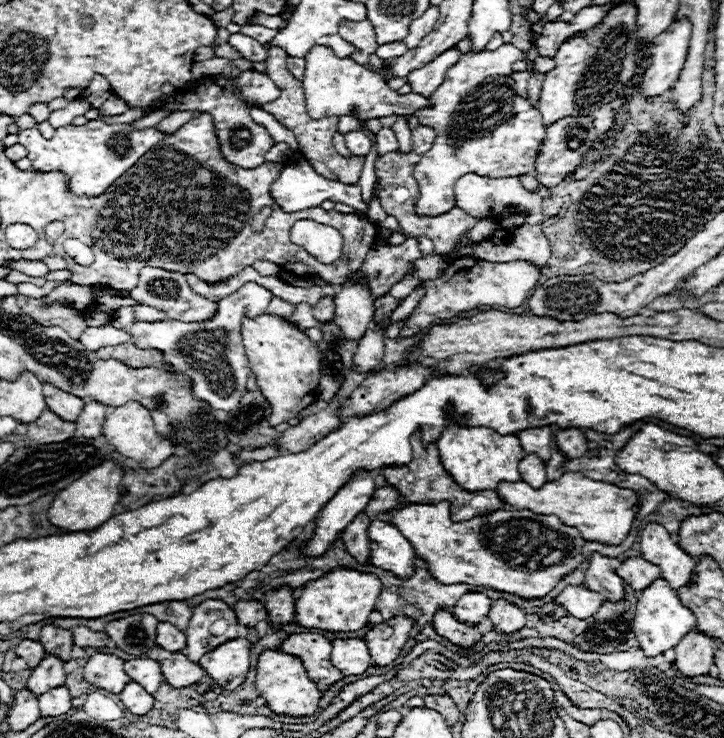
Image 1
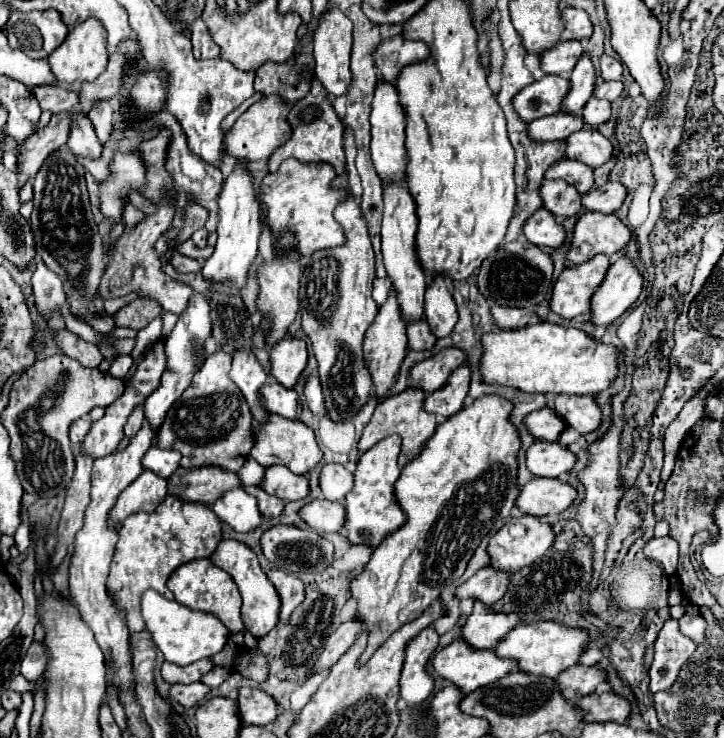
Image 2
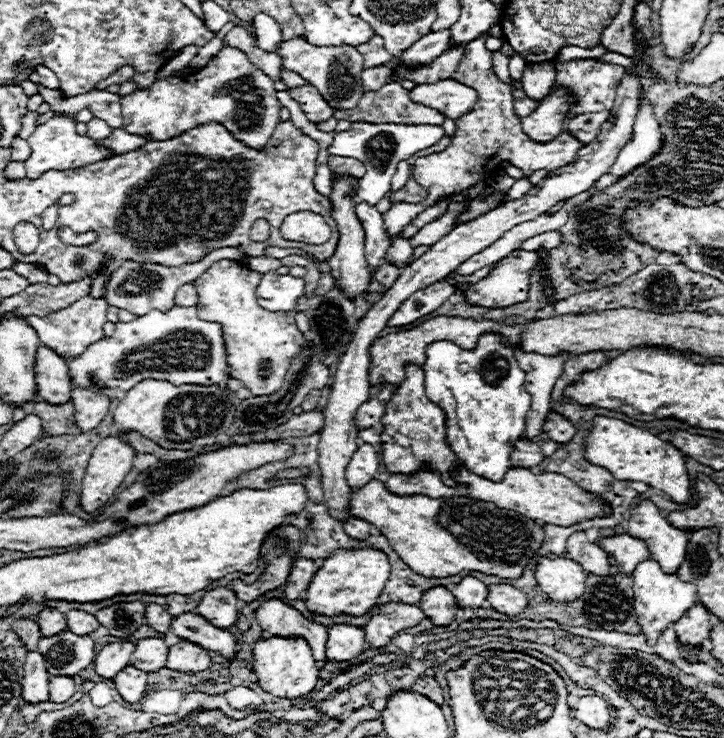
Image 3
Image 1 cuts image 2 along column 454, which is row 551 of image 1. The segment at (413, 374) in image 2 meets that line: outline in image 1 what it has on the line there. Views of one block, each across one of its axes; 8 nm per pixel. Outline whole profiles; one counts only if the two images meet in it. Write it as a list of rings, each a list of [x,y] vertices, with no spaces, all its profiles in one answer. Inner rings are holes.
[[[360,512],[344,530],[342,530],[342,542],[346,546],[346,550],[350,550],[350,554],[354,558],[358,558],[358,562],[368,562],[370,560],[370,548],[368,548],[368,530],[370,526],[370,518]]]

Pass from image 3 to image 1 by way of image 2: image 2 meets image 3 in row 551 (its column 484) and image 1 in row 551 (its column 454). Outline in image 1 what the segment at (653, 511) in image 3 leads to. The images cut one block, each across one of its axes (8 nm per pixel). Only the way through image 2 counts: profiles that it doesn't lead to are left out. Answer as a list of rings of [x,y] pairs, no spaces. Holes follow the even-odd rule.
[[[658,522],[646,524],[640,534],[642,558],[654,562],[660,568],[662,578],[670,582],[676,590],[690,582],[690,570],[694,570],[696,560],[686,554]]]

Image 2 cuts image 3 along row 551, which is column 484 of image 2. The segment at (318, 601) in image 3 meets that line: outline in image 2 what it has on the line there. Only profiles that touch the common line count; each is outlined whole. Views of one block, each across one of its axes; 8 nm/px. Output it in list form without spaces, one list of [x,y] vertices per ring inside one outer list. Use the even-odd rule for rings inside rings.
[[[542,322],[520,330],[490,332],[482,338],[482,344],[482,380],[488,384],[514,386],[524,392],[594,396],[602,390],[608,390],[618,376],[620,350],[578,328]]]

